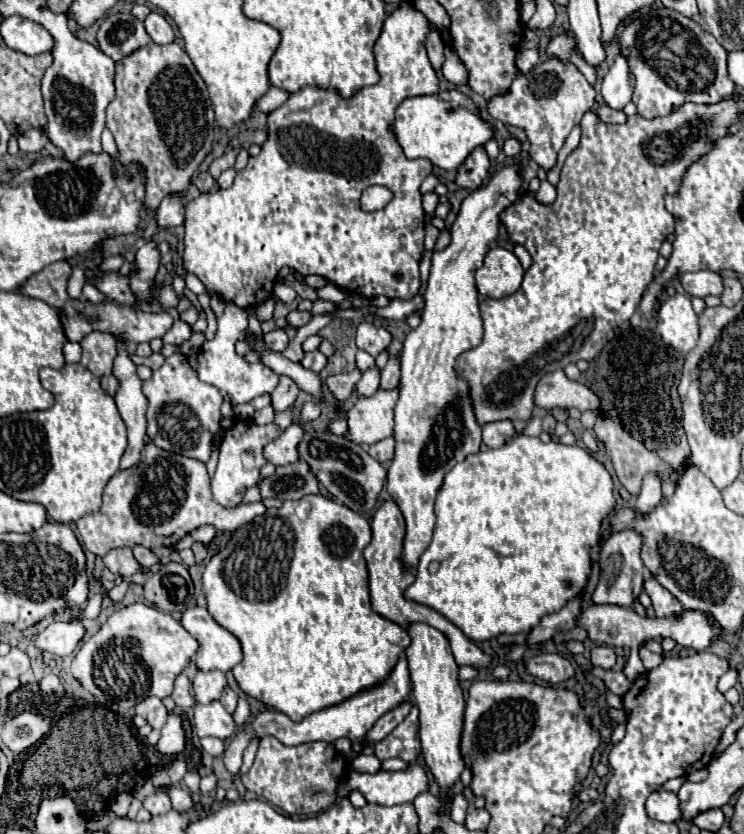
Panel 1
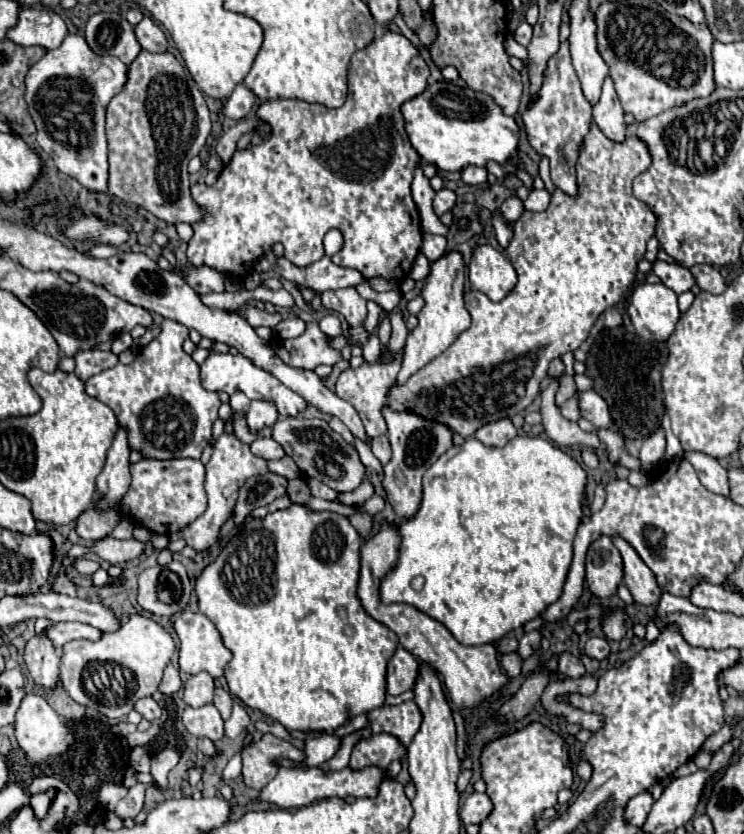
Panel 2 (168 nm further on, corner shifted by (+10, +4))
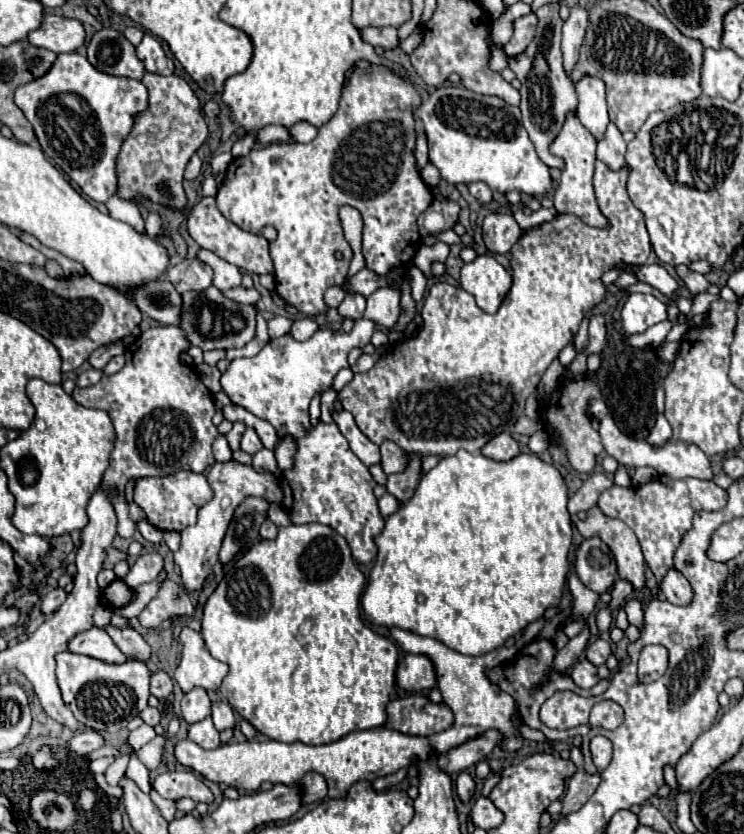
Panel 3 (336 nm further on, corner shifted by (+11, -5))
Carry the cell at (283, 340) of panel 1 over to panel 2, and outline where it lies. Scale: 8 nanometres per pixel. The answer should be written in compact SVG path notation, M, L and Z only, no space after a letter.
M290 318L290 320L282 320L272 332L280 340L292 340L292 338L298 338L304 330L306 330L306 324L300 318Z

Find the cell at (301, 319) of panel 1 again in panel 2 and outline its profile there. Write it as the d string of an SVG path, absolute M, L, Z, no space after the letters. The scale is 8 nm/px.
M242 306L242 308L234 310L234 312L242 314L242 316L250 322L252 328L256 328L256 326L268 326L268 328L274 328L274 326L282 320L282 316L280 316L278 312L268 314L266 310L260 310L260 308L254 308L254 306Z

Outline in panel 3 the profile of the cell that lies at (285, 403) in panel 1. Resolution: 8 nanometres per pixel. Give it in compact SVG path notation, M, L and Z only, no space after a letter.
M249 427L245 433L243 433L243 439L241 439L241 449L243 449L245 453L249 453L249 455L257 453L259 449L263 449L261 439L257 437L257 433L255 433L251 427Z

